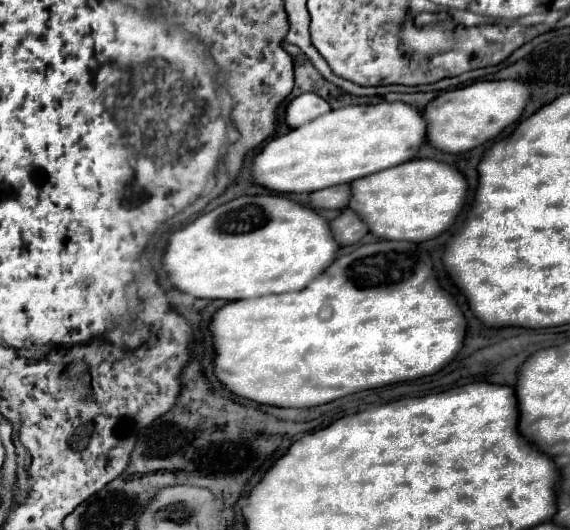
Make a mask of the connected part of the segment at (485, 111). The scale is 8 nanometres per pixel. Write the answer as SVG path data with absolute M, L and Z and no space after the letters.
M515 79L477 81L461 89L445 91L425 107L425 119L429 119L429 143L447 153L471 151L495 139L505 127L515 123L523 115L529 99L529 87Z

